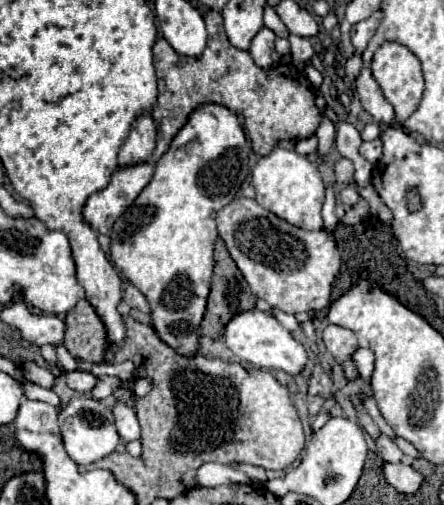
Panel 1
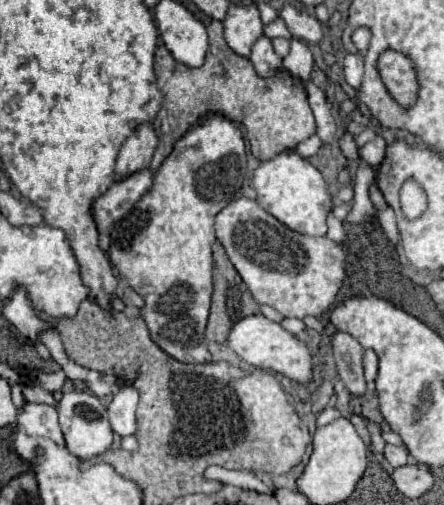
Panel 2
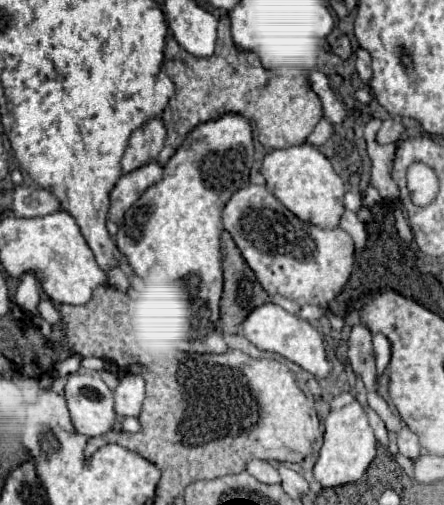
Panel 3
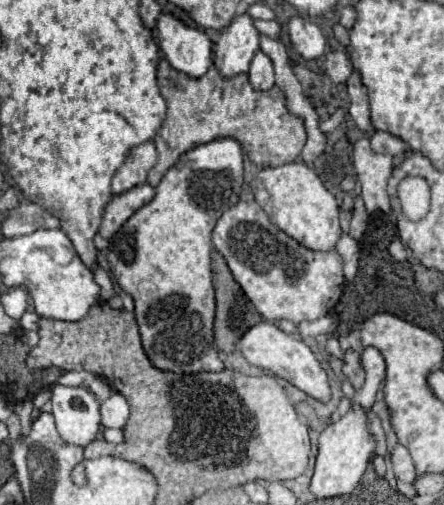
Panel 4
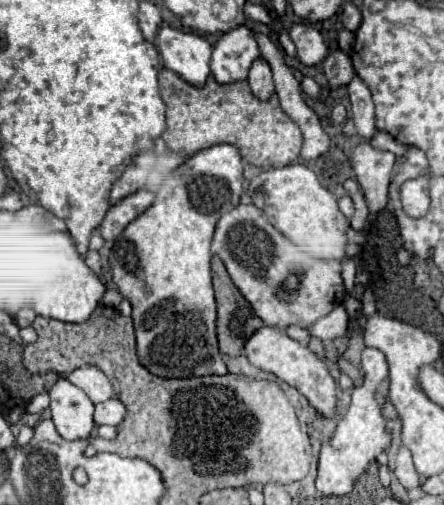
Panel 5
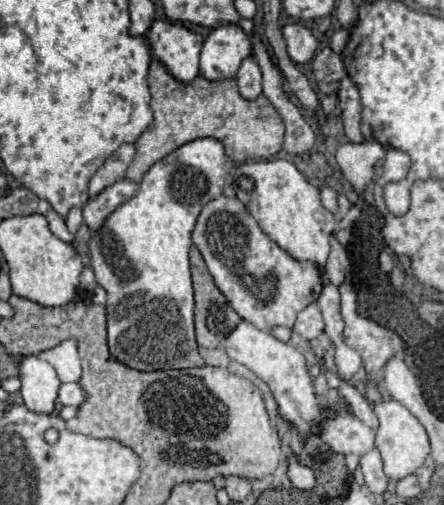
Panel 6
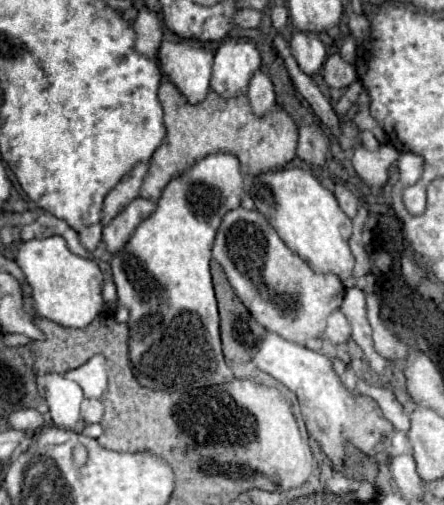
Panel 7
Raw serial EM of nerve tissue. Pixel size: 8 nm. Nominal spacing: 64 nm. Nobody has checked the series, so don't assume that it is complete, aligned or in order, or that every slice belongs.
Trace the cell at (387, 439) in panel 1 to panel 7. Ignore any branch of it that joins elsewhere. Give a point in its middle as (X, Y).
(404, 472)

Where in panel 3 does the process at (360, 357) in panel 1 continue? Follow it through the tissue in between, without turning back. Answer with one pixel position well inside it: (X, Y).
(382, 345)

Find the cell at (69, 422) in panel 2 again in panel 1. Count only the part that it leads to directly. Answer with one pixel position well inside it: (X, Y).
(89, 430)

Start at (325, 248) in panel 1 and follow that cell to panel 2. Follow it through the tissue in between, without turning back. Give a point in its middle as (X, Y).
(300, 275)

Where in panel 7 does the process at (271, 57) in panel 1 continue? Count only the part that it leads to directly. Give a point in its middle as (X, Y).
(262, 95)

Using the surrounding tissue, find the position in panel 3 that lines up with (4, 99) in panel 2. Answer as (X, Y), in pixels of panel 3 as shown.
(13, 84)

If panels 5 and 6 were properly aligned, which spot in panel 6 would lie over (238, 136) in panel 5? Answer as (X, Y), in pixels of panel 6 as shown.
(224, 126)

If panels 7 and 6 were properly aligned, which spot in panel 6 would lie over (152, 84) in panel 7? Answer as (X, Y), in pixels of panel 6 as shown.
(141, 69)

